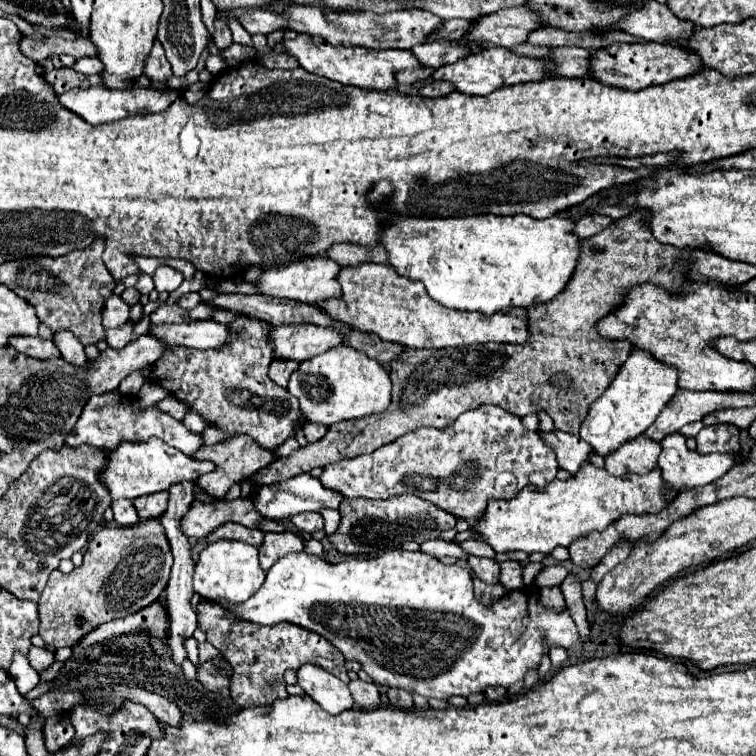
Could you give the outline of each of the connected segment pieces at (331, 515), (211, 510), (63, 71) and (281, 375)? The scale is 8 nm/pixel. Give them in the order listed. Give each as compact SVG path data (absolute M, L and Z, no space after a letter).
M324 508L324 512L320 512L322 518L324 518L324 532L330 536L338 530L338 524L340 524L340 514L338 510L330 510L330 508Z
M250 498L242 500L220 500L220 502L200 502L194 500L184 520L180 520L180 528L186 536L206 538L214 528L222 526L224 522L236 522L248 528L256 528L262 520L254 502Z
M62 66L58 70L52 70L52 72L44 74L44 80L48 80L48 84L52 84L52 90L56 92L56 96L60 96L60 94L80 86L80 80L84 80L84 74Z
M274 360L270 364L270 378L280 386L288 386L288 378L296 368L298 368L296 360Z

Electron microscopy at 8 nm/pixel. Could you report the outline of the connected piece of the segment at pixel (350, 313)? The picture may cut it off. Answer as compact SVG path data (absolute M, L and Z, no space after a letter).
M362 262L358 266L342 266L338 272L342 296L320 300L316 308L328 312L332 320L340 320L360 332L376 334L386 342L396 342L408 348L456 348L480 342L520 344L530 338L524 308L512 312L496 312L496 316L480 316L480 312L456 312L428 298L420 282L398 276L386 264Z

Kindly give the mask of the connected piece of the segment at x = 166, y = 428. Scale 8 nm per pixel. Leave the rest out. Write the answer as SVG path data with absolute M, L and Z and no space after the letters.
M120 390L102 394L102 396L92 396L88 404L84 406L74 430L66 436L66 446L78 448L82 444L94 446L94 448L116 448L122 440L148 440L148 438L160 438L166 444L178 448L184 454L194 454L202 448L202 434L190 432L184 424L176 422L172 416L160 412L156 406L140 408L136 396L124 396Z

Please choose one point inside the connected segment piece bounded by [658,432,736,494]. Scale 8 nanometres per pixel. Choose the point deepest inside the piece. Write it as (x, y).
(681, 468)

